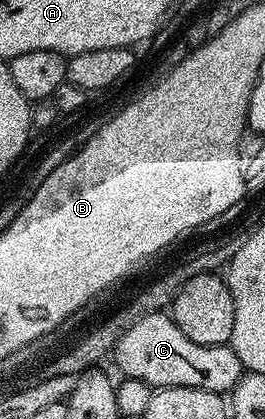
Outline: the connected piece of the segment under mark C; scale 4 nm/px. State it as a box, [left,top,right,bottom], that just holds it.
[111,311,243,393]

